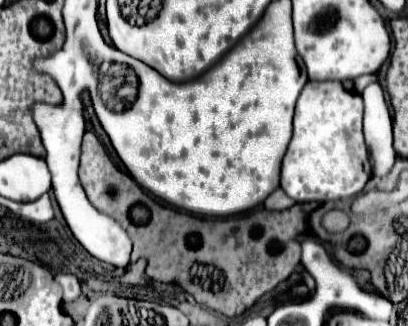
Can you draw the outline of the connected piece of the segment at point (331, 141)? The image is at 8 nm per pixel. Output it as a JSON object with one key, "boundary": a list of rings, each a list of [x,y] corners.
{"boundary":[[[307,81],[296,102],[293,137],[283,157],[283,169],[281,169],[281,187],[295,203],[305,201],[327,203],[355,197],[363,191],[365,183],[371,177],[371,163],[369,163],[369,151],[363,141],[361,119],[363,119],[363,101],[359,93],[345,91],[341,81],[319,81],[319,83]]]}

